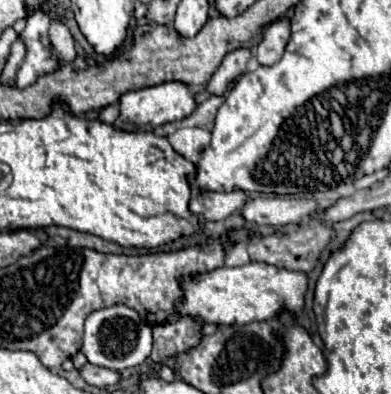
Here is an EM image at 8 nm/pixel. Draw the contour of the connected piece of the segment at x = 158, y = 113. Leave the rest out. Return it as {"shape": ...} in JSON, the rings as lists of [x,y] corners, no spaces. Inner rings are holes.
{"shape":[[[162,82],[156,86],[142,88],[142,90],[126,92],[120,98],[120,116],[114,122],[114,126],[120,130],[154,130],[156,126],[184,120],[194,110],[196,110],[194,94],[184,82]]]}

